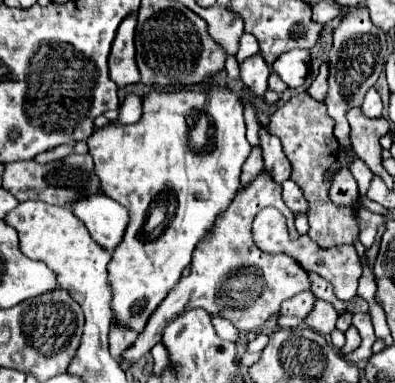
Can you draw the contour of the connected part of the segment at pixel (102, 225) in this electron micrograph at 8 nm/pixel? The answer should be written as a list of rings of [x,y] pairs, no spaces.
[[[94,193],[78,197],[70,203],[70,209],[86,225],[98,245],[114,249],[118,241],[122,241],[128,213],[120,203],[102,193]]]

